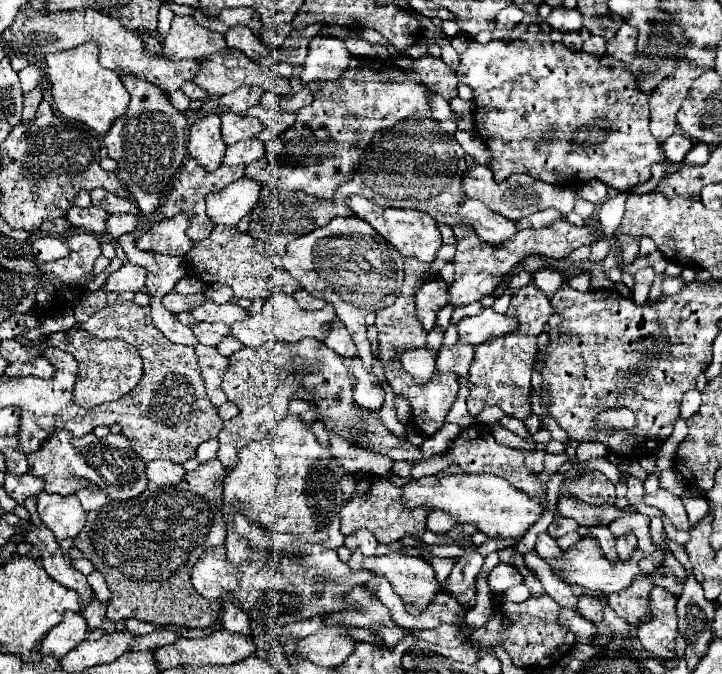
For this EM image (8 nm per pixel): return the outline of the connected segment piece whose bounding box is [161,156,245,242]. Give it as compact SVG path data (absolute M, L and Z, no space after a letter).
M189 156L189 158L185 160L185 164L181 166L179 174L177 174L177 180L173 182L173 190L169 190L167 196L165 196L165 204L161 206L161 214L163 214L165 218L171 218L171 216L175 216L179 210L183 210L183 212L189 216L189 220L191 220L189 238L191 238L193 242L203 240L203 238L209 236L209 232L213 230L213 224L209 224L209 218L207 218L207 214L205 214L205 206L203 206L205 196L211 194L211 192L221 192L221 190L223 190L225 186L229 186L231 182L239 180L239 178L243 176L243 172L245 172L243 166L225 166L225 164L221 164L221 166L219 166L217 170L213 170L213 172L207 172L205 168L199 168L199 164L197 164L197 160L193 160L193 156Z

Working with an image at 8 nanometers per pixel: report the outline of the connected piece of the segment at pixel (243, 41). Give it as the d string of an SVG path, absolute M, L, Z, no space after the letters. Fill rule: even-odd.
M233 26L223 34L225 42L229 48L241 50L247 58L257 58L257 56L269 56L269 50L255 38L255 34L247 26Z

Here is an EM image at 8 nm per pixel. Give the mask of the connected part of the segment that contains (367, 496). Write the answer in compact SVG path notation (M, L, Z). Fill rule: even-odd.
M373 476L373 478L361 478L357 482L357 488L349 500L343 502L341 508L341 532L345 536L367 528L379 544L393 544L401 540L403 536L415 536L421 538L423 532L427 530L427 514L429 508L407 508L403 504L403 488L391 482L387 476Z

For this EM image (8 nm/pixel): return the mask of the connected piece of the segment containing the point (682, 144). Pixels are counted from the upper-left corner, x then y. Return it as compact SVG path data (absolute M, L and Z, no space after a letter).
M673 134L673 136L669 136L663 142L663 148L665 148L667 160L681 162L685 158L685 154L693 148L693 142L687 136L683 136L683 134Z

